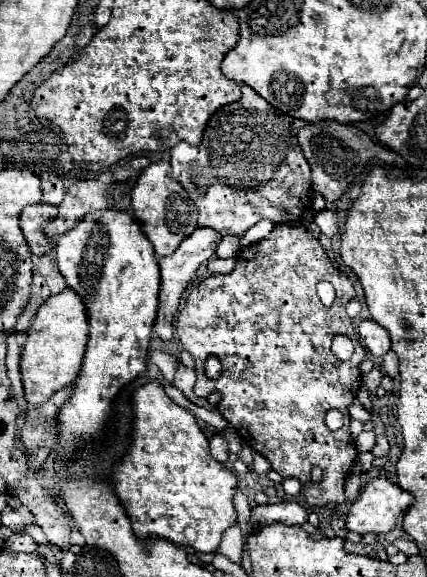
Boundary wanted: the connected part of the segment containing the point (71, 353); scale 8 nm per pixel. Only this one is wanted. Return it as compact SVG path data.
M63 290L57 296L49 296L41 308L37 310L29 330L27 340L21 352L21 380L25 390L27 404L41 406L45 404L57 390L75 382L75 374L83 362L83 348L87 346L87 314L83 314L83 302L71 294L71 290Z

